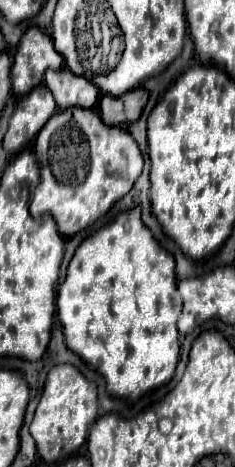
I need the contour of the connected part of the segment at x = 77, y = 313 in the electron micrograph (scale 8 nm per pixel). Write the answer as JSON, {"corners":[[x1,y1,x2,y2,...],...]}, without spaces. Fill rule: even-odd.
{"corners":[[141,208,121,212,111,224,83,240,67,266,67,276,57,288,57,316,63,324,65,344,107,380,107,390,127,400,137,400,151,388,169,382,179,362,177,320,181,300,173,256,157,244,141,220]]}

